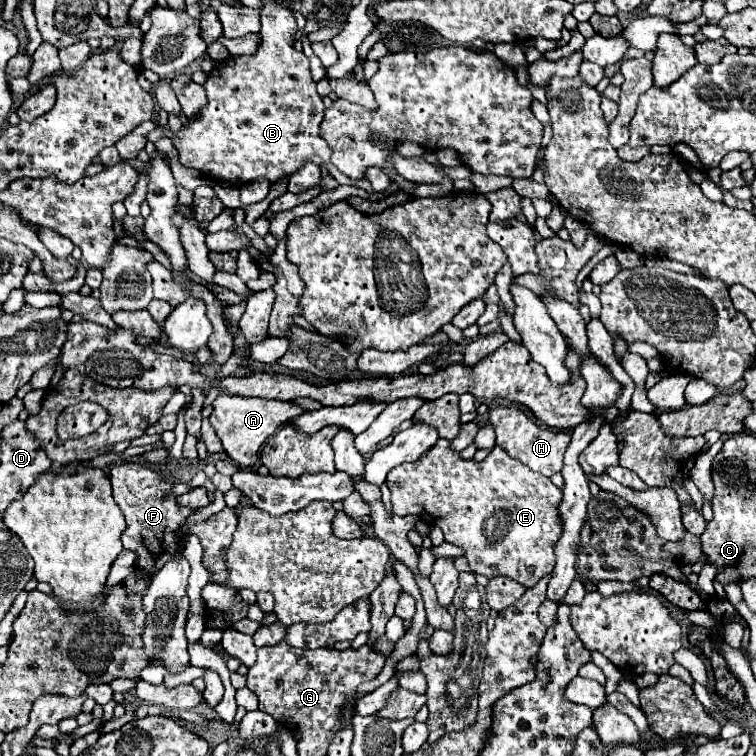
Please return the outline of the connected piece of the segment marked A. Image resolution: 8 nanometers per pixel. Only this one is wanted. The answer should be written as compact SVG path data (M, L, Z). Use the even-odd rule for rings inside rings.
M220 393L216 401L212 403L214 411L210 415L210 423L216 429L224 451L230 455L232 461L236 461L240 467L250 467L258 459L258 451L262 443L276 433L276 429L290 419L304 413L304 409L296 407L290 401L278 401L278 399L262 399L262 397L240 397L240 395L228 395Z

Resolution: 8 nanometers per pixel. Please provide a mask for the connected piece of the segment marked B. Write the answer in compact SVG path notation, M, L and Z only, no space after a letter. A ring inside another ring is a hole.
M264 3L260 23L262 45L254 55L240 55L232 67L218 65L210 71L204 83L208 105L198 113L198 121L190 121L178 135L168 127L156 127L148 141L156 143L162 135L168 135L184 167L198 169L218 181L236 179L236 185L258 177L276 183L302 169L310 157L320 157L324 163L320 169L328 173L326 163L330 163L332 149L320 135L324 103L310 75L308 57L292 47L294 33L298 31L294 13L284 5Z

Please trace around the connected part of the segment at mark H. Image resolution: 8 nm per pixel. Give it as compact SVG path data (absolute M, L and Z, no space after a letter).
M498 405L498 407L490 409L488 421L496 431L496 443L500 443L510 455L520 459L530 469L534 469L546 477L550 477L562 469L562 457L566 453L566 447L570 445L568 431L540 425L524 409L518 409L514 405Z

